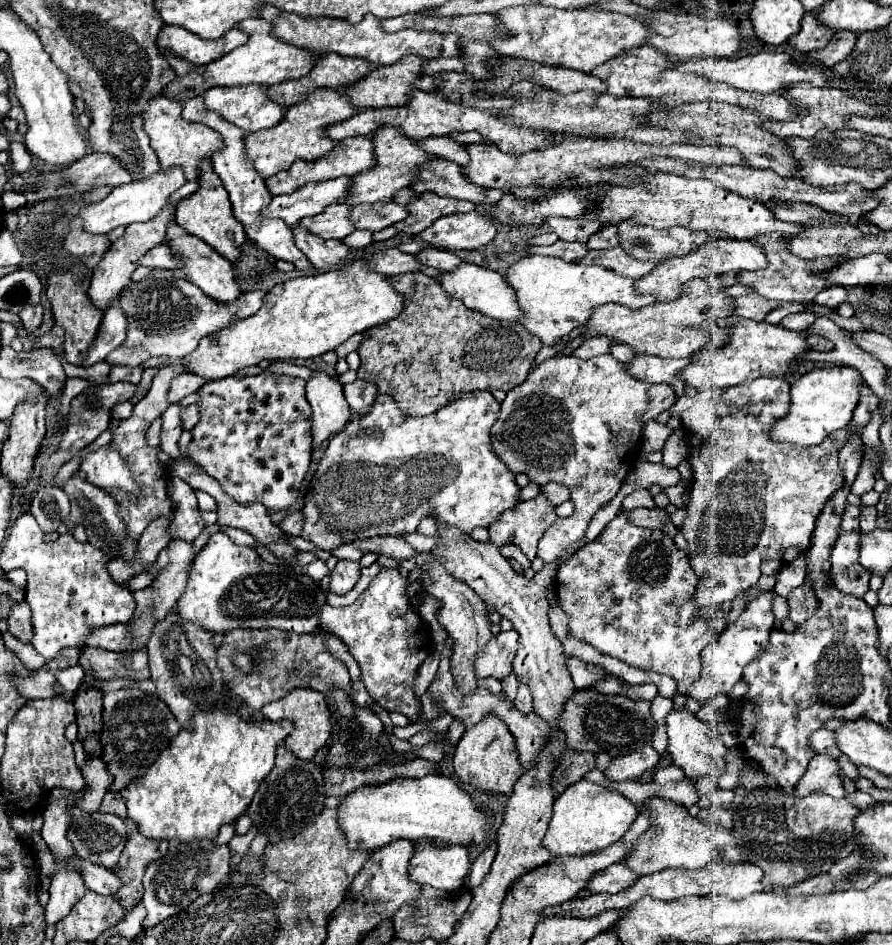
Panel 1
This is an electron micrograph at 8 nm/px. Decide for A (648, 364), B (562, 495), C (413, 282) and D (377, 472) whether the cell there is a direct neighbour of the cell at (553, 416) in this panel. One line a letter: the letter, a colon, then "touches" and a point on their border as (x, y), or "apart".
A: touches (650, 382)
B: touches (561, 484)
C: touches (521, 383)
D: touches (491, 447)

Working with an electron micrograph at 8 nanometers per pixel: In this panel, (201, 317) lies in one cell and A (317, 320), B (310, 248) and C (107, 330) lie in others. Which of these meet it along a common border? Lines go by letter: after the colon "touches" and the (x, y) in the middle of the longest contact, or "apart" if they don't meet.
A: touches (226, 326)
B: apart
C: touches (126, 321)

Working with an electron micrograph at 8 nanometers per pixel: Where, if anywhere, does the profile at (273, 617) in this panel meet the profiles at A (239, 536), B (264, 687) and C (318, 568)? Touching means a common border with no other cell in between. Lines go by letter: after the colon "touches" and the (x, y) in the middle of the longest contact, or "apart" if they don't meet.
A: touches (235, 542)
B: touches (273, 628)
C: touches (309, 576)

